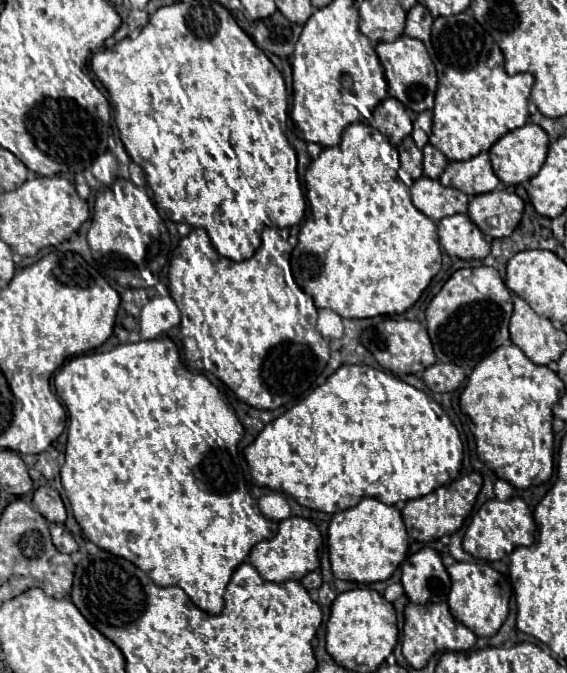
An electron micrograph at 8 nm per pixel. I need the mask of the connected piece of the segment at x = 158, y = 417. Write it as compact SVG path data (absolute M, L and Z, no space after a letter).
M167 336L137 342L137 344L121 344L109 352L75 356L55 372L55 390L59 398L65 402L69 413L67 450L65 450L65 462L61 466L61 482L63 482L67 500L71 502L73 516L77 524L83 528L85 538L97 544L101 550L109 550L111 554L117 554L119 558L133 562L157 586L183 588L185 594L191 598L191 602L203 612L221 614L225 606L223 594L235 568L247 560L251 548L257 542L269 540L277 534L277 522L271 522L261 514L261 510L257 508L257 502L251 498L247 490L243 470L237 464L239 460L237 444L243 436L243 426L237 420L234 410L228 405L223 394L203 374L192 372L183 366L183 362L179 360L179 348Z

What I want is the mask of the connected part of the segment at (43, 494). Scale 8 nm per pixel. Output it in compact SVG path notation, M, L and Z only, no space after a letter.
M49 486L37 488L35 494L33 494L33 502L31 504L49 522L63 524L65 518L67 518L67 512L65 512L65 506L63 506L63 500L61 500L59 492L49 488Z

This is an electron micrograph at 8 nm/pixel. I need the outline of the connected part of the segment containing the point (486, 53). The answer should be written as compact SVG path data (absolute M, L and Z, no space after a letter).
M461 12L449 18L437 18L433 22L431 46L439 76L433 134L429 136L431 146L441 150L449 160L469 160L487 152L507 132L527 124L527 104L535 78L529 72L509 76L503 70L499 46L473 16Z

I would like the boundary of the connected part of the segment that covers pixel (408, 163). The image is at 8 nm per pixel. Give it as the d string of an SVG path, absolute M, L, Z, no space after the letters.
M407 136L399 146L399 158L401 158L401 168L411 174L413 180L423 176L423 152L415 146L413 138Z

